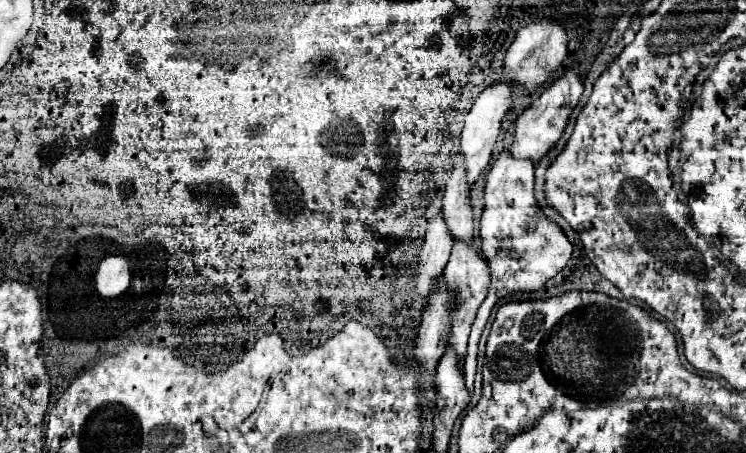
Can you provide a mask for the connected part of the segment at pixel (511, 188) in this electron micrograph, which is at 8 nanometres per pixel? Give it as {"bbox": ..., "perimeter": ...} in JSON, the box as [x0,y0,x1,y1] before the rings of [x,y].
{"bbox":[464,150,572,388],"perimeter":[[[510,150],[500,152],[494,160],[484,190],[486,206],[480,218],[480,238],[482,238],[482,254],[488,258],[490,264],[490,290],[482,306],[478,308],[476,320],[472,324],[472,334],[468,340],[468,352],[464,358],[464,374],[466,386],[474,388],[474,374],[476,374],[476,354],[478,354],[478,340],[480,334],[490,318],[494,304],[518,290],[538,290],[556,276],[572,254],[572,244],[564,236],[562,228],[552,222],[544,210],[538,206],[534,196],[534,162],[530,158],[520,160],[510,154]]]}

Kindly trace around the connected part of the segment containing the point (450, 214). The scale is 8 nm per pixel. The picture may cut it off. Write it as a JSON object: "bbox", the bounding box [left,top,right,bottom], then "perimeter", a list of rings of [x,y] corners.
{"bbox":[442,154,474,242],"perimeter":[[[458,154],[454,158],[452,176],[446,182],[442,210],[446,214],[446,222],[450,226],[452,236],[456,240],[460,238],[466,242],[472,242],[474,236],[474,210],[470,204],[470,192],[472,192],[472,184],[466,178],[464,156]]]}

